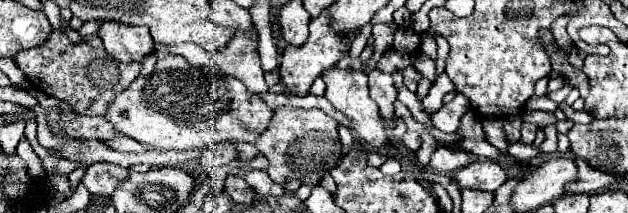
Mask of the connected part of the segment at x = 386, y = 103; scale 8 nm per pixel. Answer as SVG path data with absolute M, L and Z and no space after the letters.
M377 69L369 71L369 89L371 89L371 97L373 101L379 105L379 113L381 117L391 125L395 127L399 117L395 115L395 99L397 99L397 89L395 89L395 83L393 83L393 77L387 75L387 73L381 73Z

